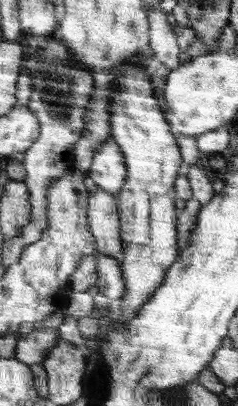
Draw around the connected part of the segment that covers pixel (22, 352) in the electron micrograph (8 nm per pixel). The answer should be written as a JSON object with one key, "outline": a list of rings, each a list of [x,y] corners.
{"outline":[[[40,328],[35,329],[32,333],[20,337],[18,342],[17,358],[21,362],[33,366],[47,360],[51,351],[59,345],[60,337],[58,328]]]}

